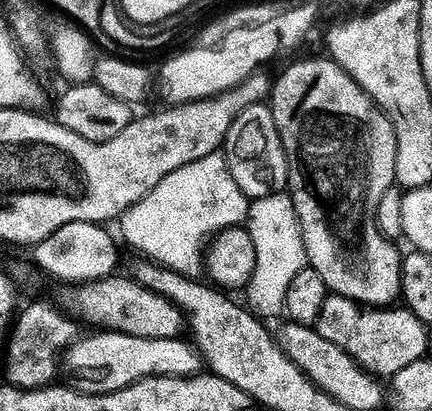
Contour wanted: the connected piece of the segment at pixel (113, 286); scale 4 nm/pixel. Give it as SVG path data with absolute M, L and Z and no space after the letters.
M120 277L104 278L100 282L85 282L65 289L68 291L64 294L64 302L62 301L63 309L75 315L81 323L84 321L92 326L100 326L98 328L101 331L116 331L154 340L179 339L185 333L186 315L170 299L148 290L131 277Z

